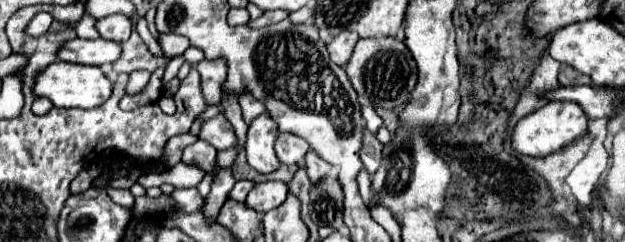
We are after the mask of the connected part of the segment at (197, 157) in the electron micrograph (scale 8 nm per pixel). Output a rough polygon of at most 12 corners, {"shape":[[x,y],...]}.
{"shape":[[197,140],[183,150],[183,162],[213,172],[213,146]]}

